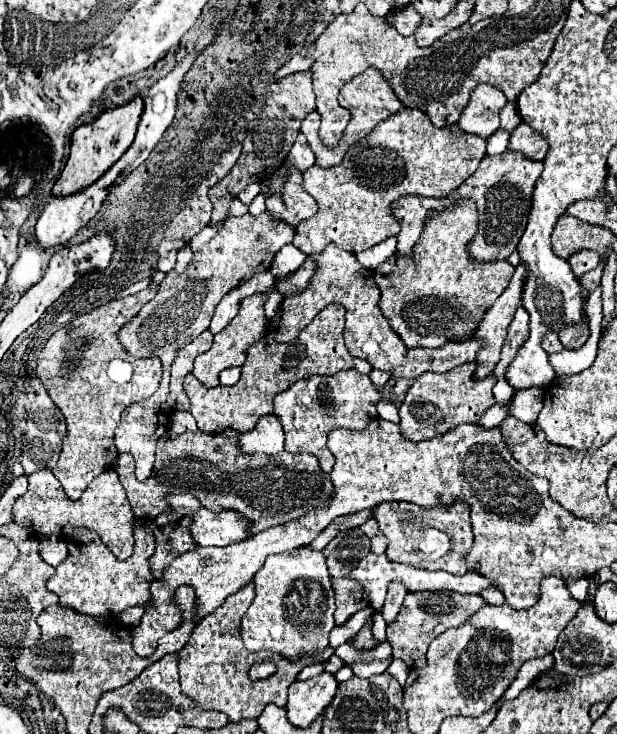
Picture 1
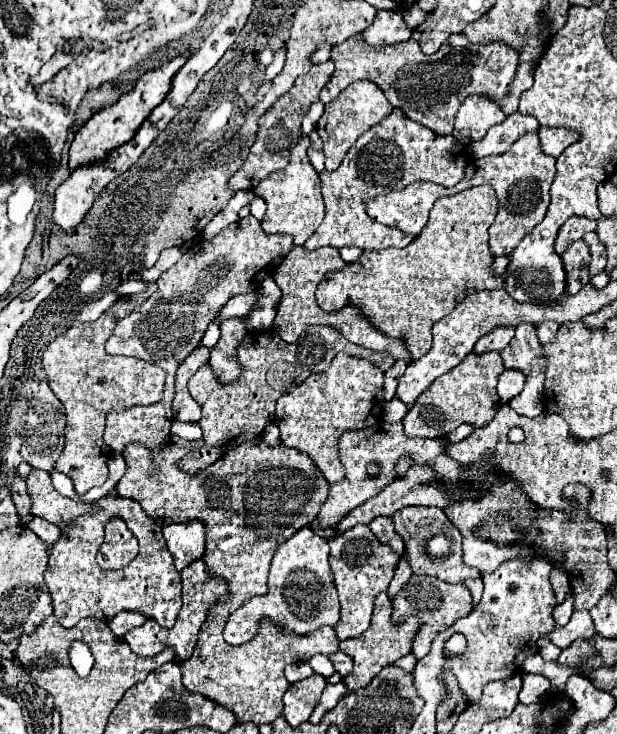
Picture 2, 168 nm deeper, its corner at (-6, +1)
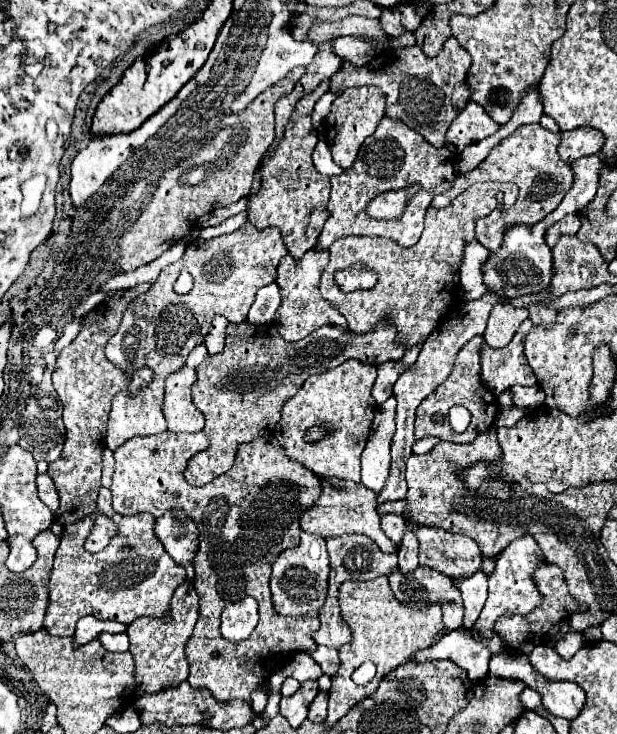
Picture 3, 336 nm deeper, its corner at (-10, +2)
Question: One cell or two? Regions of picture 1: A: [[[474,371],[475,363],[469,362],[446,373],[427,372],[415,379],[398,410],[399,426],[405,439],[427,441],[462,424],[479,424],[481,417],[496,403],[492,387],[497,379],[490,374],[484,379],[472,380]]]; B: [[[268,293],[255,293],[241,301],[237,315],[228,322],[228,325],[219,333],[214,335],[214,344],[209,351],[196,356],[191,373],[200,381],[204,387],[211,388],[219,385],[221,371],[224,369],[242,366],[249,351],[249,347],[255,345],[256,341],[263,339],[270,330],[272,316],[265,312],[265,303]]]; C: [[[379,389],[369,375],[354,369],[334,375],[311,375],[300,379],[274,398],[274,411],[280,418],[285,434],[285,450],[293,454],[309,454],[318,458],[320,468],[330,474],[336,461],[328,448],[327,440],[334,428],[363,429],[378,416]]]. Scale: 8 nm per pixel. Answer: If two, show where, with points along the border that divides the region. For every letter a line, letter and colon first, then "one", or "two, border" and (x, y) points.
A: one
B: one
C: one

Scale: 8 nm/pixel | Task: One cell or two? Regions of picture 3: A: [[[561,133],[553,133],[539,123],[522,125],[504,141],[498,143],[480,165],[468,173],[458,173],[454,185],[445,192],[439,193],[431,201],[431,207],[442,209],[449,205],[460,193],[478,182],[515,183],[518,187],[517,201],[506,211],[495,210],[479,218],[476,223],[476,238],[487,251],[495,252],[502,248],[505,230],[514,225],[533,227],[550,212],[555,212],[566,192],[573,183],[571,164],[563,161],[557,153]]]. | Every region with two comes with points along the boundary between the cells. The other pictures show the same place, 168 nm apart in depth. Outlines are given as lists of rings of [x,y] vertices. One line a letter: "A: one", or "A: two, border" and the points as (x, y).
A: one

